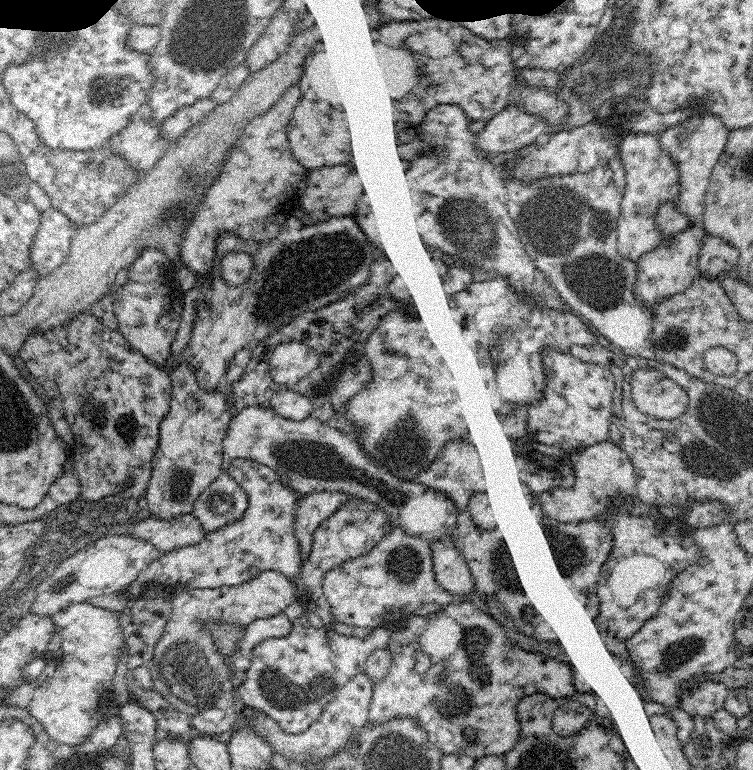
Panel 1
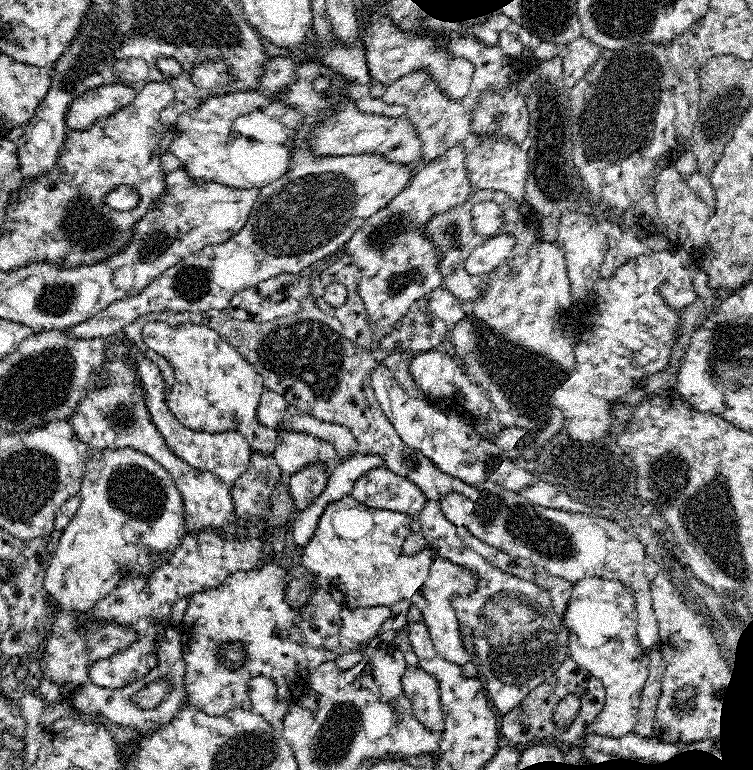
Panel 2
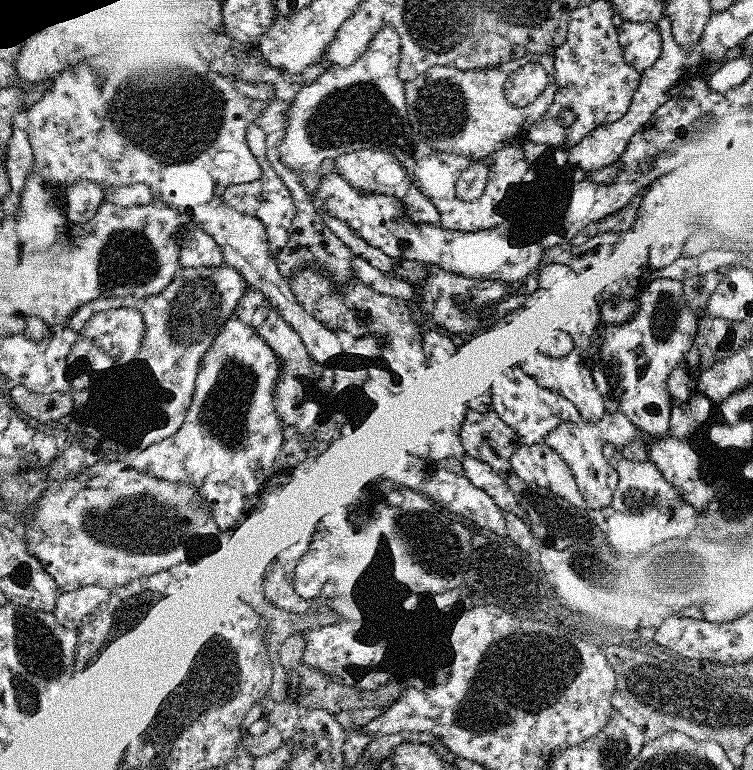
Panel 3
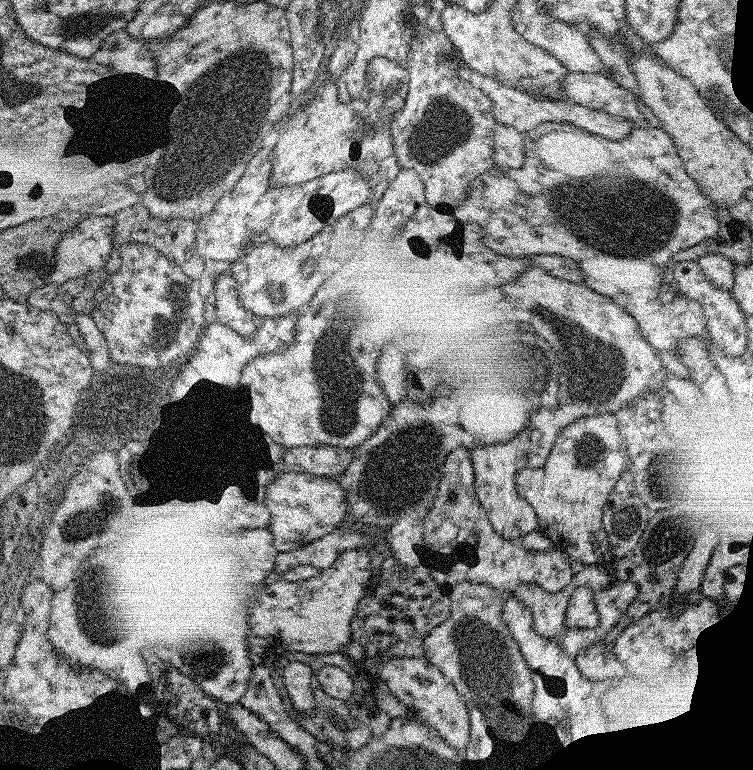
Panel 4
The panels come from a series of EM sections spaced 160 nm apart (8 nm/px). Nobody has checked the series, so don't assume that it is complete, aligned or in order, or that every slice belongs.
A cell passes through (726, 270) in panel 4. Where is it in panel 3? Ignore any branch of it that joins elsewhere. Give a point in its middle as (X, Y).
(248, 13)

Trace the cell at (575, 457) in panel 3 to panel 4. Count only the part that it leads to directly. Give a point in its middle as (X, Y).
(253, 547)

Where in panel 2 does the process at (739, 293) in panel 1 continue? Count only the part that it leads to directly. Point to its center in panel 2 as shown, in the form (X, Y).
(60, 219)

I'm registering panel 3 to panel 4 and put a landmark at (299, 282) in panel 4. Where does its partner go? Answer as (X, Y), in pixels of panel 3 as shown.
(287, 337)

